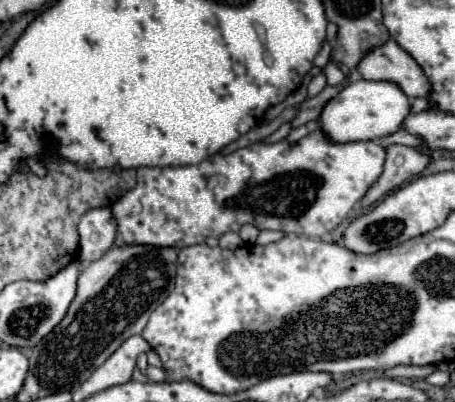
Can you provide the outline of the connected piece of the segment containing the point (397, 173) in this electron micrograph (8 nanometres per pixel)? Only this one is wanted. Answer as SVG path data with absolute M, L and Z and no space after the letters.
M390 144L386 148L386 154L388 156L386 156L386 164L384 164L382 176L370 188L370 192L364 196L364 204L366 206L372 206L376 200L386 196L390 190L396 190L406 180L418 176L432 160L428 154L420 152L418 148L402 146L402 144Z

